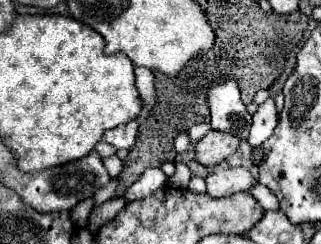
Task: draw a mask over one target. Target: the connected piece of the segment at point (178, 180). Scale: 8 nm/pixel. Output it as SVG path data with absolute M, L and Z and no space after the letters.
M176 163L176 173L170 177L170 185L186 189L190 181L190 169L184 163Z

